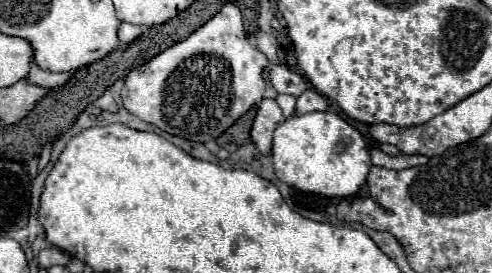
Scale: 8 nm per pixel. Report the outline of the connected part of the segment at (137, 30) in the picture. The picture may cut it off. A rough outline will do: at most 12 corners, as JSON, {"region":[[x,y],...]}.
{"region":[[121,23],[119,41],[131,43],[143,33],[143,27]]}

